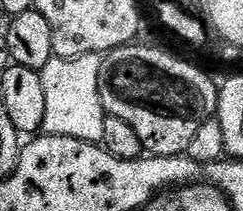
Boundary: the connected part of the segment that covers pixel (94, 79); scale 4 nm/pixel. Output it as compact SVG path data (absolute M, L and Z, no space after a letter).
M89 54L75 58L50 58L41 77L44 86L45 113L42 134L68 136L85 142L101 143L104 120L108 117L100 100L100 68L103 55Z

